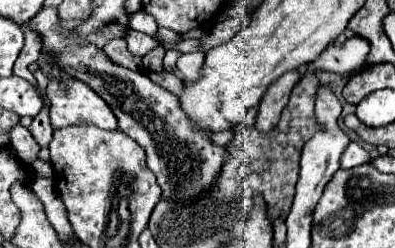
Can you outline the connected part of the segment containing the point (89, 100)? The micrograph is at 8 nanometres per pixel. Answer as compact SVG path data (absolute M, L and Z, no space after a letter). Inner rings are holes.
M75 79L69 91L63 93L49 83L47 97L51 101L51 127L61 129L69 125L95 125L107 131L117 131L117 117L111 107L87 85Z

